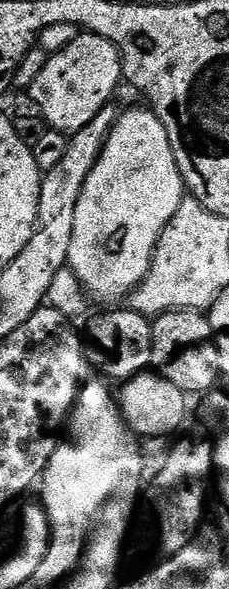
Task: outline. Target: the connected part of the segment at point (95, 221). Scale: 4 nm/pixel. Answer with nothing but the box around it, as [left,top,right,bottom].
[67,107,185,302]

